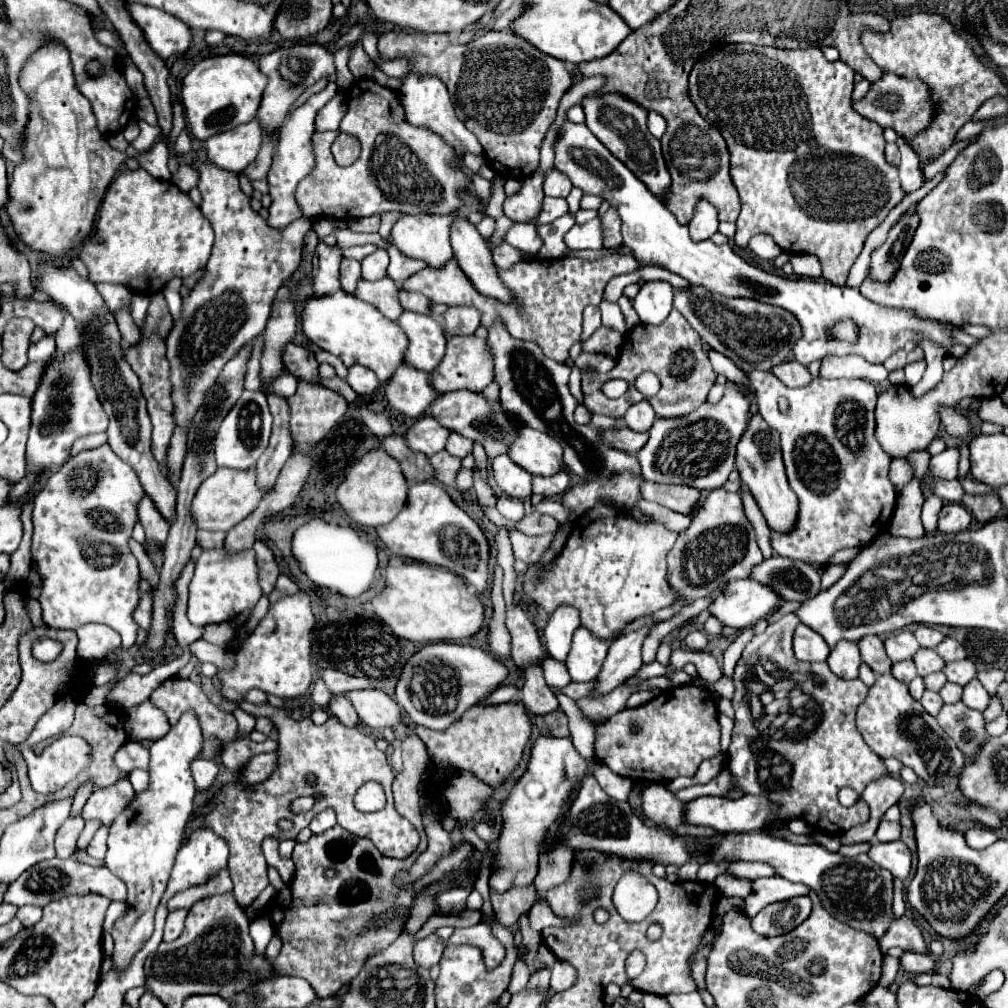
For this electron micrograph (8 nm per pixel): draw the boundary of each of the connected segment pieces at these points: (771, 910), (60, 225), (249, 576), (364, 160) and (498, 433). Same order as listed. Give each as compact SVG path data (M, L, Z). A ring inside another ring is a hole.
M794 897L788 901L772 903L752 919L752 929L764 937L784 935L804 923L810 911L812 901L808 897Z
M46 41L36 53L32 53L20 71L20 87L30 99L30 117L28 129L24 131L24 141L18 147L24 159L14 167L12 181L8 185L8 213L24 245L44 255L58 257L70 251L70 247L76 249L92 233L98 205L116 171L120 171L126 161L126 153L112 149L108 139L98 131L92 105L76 87L70 53L62 43Z
M204 549L196 561L196 571L190 583L188 619L194 625L210 625L234 619L242 609L252 609L260 599L260 585L256 573L254 549L244 549L244 553L234 553L228 557L224 549Z
M372 79L356 81L340 131L360 139L362 155L350 167L340 167L330 151L334 131L314 133L316 167L296 189L296 201L306 217L346 221L346 217L360 219L386 211L450 215L464 207L460 193L472 191L472 179L458 167L462 165L462 157L456 157L452 145L430 129L408 123L400 95L392 89ZM370 175L374 181L370 181Z
M452 391L452 393L444 393L440 395L434 405L430 407L430 413L448 429L478 441L484 445L486 455L498 457L508 453L510 443L520 435L520 423L516 423L514 417L508 417L508 413L504 413L500 399L486 399L482 393L472 393L472 391Z

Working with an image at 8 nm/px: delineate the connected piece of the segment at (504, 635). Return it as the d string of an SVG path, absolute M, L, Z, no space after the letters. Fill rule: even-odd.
M496 565L496 571L494 571L492 603L494 603L494 615L490 621L490 635L488 635L490 653L494 653L502 661L506 661L506 659L510 659L510 635L508 635L506 623L504 623L506 607L504 607L504 599L502 599L502 569L500 569L500 565Z

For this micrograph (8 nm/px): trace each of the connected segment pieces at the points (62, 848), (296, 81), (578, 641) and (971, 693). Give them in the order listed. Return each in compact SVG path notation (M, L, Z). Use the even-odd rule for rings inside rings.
M80 817L76 819L76 823L78 823L78 827L66 821L66 823L62 825L62 829L58 831L58 835L56 835L56 857L60 857L60 859L72 857L72 853L74 853L74 849L76 849L78 835L80 835L80 831L82 831L82 827L84 827L84 823L82 823Z
M294 43L290 47L272 51L260 59L260 69L264 75L268 75L268 87L264 91L260 109L258 109L258 119L264 131L278 131L284 125L284 119L288 117L288 111L292 103L304 93L306 87L314 85L322 77L334 77L334 63L332 63L332 53L322 47L322 45L312 45L312 43Z
M578 627L574 633L572 651L566 659L566 669L572 681L592 681L598 677L610 641L602 641L590 631Z
M978 679L970 681L966 687L964 687L964 695L962 695L962 701L970 707L970 709L976 709L976 711L984 711L988 705L990 705L990 693L980 685Z

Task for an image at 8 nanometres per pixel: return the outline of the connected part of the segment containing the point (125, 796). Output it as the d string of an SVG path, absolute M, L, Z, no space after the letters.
M128 779L116 781L112 787L106 789L96 789L82 809L82 819L98 819L104 827L110 827L118 813L124 809L124 805L132 801L134 793L136 791L132 789Z

